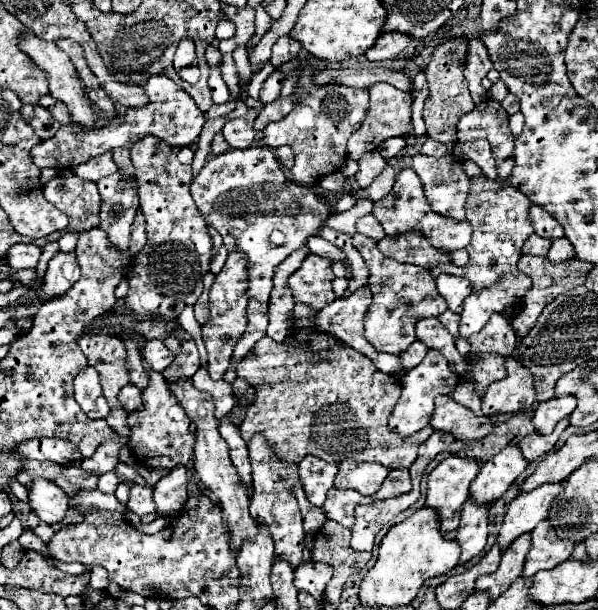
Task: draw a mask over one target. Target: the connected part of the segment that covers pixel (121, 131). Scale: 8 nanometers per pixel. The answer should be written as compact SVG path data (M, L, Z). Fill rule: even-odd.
M149 76L149 80L141 84L141 88L149 98L145 106L127 108L123 114L115 116L111 122L107 122L103 128L97 128L95 132L71 132L69 124L61 126L55 138L45 140L33 148L33 162L39 168L77 168L91 156L99 156L115 148L131 148L147 134L165 140L171 148L193 144L205 124L205 114L195 106L193 98L167 76Z

